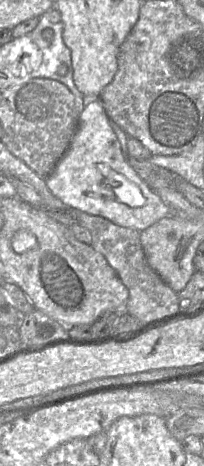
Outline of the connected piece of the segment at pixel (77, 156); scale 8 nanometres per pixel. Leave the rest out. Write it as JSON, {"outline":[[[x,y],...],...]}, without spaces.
{"outline":[[[100,99],[83,109],[70,145],[45,182],[67,206],[139,232],[171,215],[169,207],[128,163]]]}

